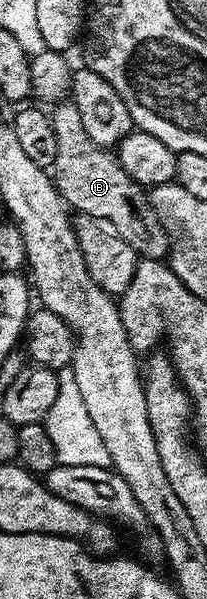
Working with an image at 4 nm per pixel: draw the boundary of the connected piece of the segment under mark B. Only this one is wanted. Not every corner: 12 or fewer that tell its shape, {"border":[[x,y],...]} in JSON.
{"border":[[74,100],[49,115],[64,204],[140,257],[169,241],[148,189],[89,138]]}

